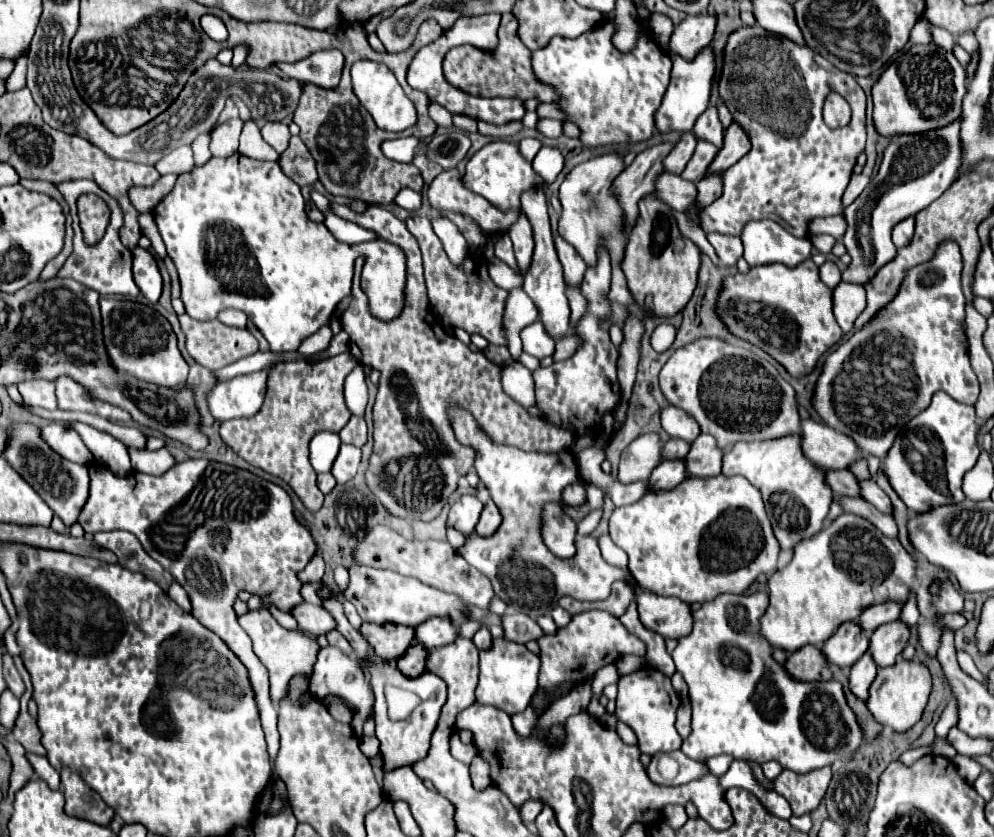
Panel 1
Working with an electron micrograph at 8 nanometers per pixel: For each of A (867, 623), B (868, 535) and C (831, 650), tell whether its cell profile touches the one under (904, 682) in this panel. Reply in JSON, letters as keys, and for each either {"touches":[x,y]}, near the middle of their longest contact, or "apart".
{"A":"apart","B":"apart","C":"apart"}

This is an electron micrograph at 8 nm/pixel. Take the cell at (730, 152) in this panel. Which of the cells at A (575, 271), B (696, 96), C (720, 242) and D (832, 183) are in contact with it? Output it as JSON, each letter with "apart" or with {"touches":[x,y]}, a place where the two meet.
{"A":"apart","B":"apart","C":"apart","D":{"touches":[749,143]}}

